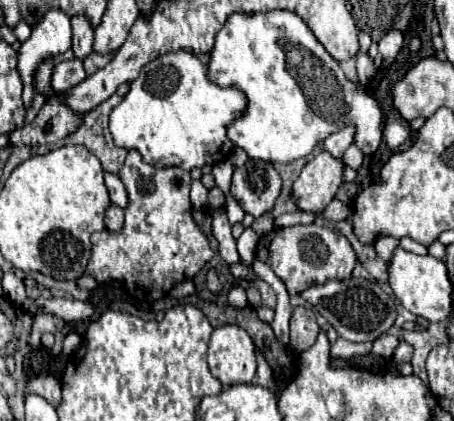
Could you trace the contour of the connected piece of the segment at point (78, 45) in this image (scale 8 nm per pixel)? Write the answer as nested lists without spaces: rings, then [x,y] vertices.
[[[72,17],[72,51],[78,59],[86,59],[92,53],[92,39],[94,39],[94,29],[84,17]]]

